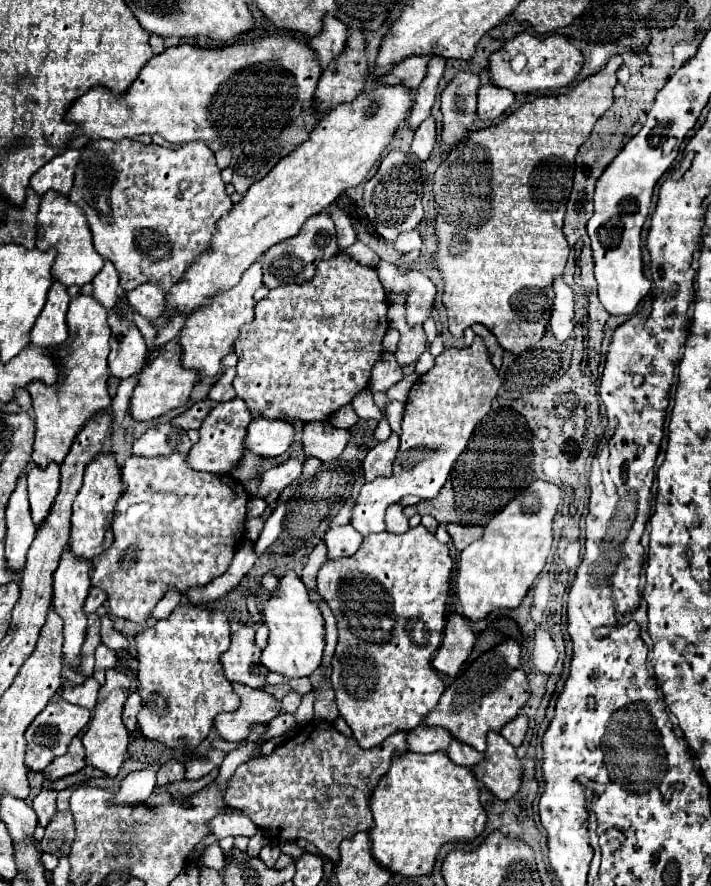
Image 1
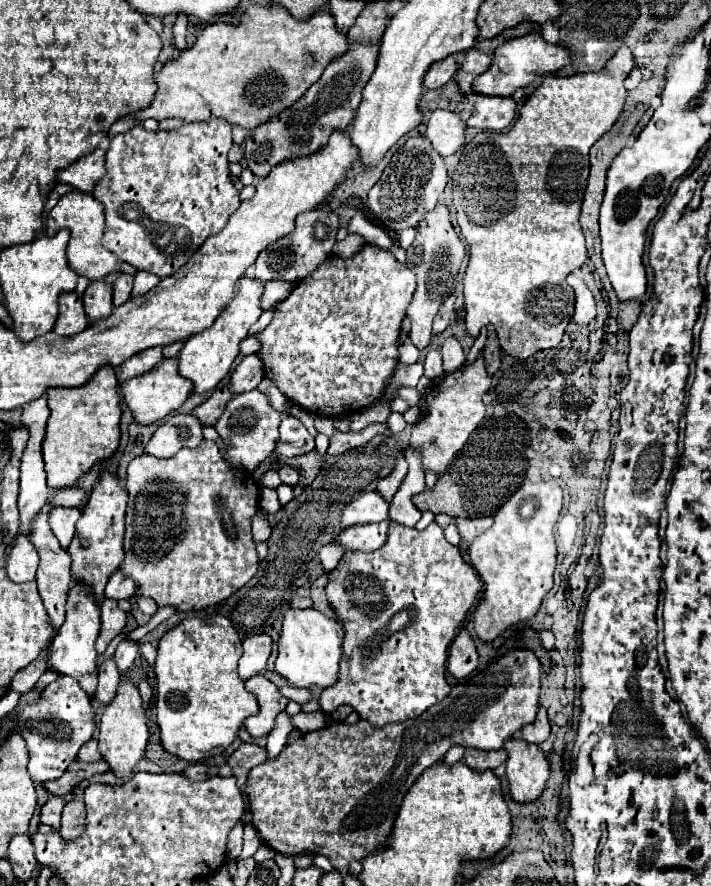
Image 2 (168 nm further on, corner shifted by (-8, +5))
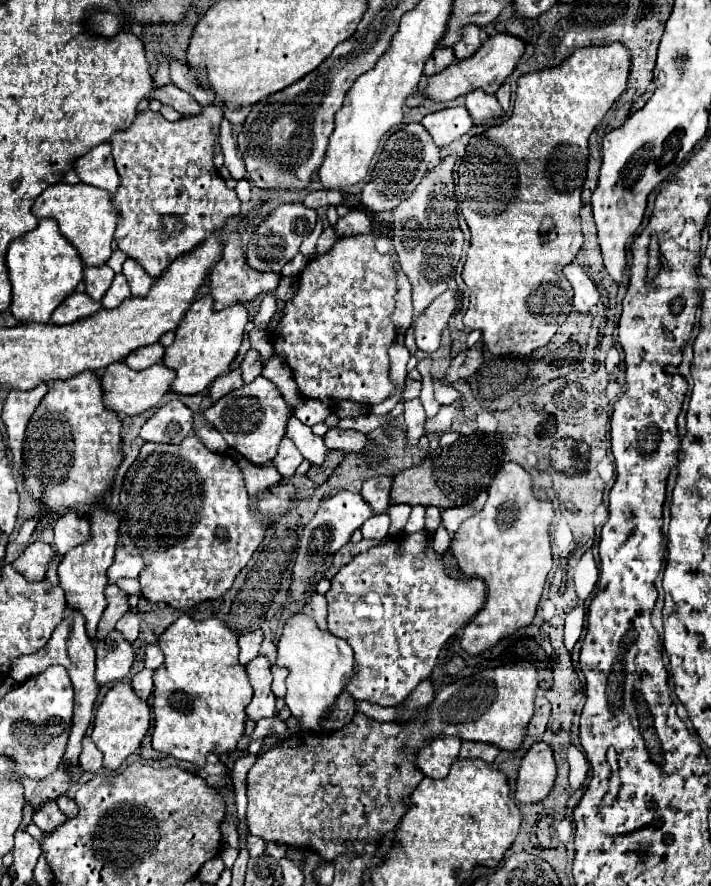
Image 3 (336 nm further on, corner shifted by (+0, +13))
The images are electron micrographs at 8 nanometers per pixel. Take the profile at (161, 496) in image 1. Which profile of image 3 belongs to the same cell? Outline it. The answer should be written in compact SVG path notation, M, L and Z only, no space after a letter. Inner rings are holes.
M188 435L180 445L144 443L136 461L126 471L118 505L120 547L128 549L128 553L144 557L146 563L144 573L138 577L142 597L150 603L166 603L174 609L188 609L226 593L240 569L258 549L264 539L264 531L288 511L294 489L296 487L288 479L282 479L266 489L262 493L262 516L252 517L248 511L244 475L230 455L208 451L198 435Z

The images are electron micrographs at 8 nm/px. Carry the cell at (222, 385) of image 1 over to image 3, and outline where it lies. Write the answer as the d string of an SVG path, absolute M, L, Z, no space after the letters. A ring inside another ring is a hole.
M250 349L250 351L244 355L244 359L242 359L242 363L240 363L240 369L242 369L242 379L244 379L244 383L254 381L254 379L262 373L260 353L254 351L254 349Z

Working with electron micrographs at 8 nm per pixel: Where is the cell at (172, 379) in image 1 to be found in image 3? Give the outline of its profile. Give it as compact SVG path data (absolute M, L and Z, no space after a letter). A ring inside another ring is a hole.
M124 363L108 365L106 373L102 375L104 403L108 405L108 409L112 409L116 413L142 415L144 411L148 411L148 409L152 409L152 407L156 407L160 403L160 399L170 391L170 385L172 385L174 377L176 377L176 371L168 369L162 363L152 365L150 369L144 369L144 371L132 371Z

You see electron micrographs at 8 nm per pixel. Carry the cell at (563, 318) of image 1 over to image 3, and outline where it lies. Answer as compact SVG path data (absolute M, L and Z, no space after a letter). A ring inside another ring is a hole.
M576 261L564 267L564 275L574 287L574 309L578 313L590 313L590 309L600 299L600 293L596 289L596 285L592 283L592 279L584 273L584 269L580 269L580 265Z

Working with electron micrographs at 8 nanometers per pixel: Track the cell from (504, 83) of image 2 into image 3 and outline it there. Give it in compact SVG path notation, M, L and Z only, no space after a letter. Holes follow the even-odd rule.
M498 33L494 37L488 37L482 43L482 47L478 49L478 53L474 53L474 57L452 63L442 73L432 75L428 79L430 85L424 93L426 93L426 97L430 97L434 101L456 99L460 95L466 95L470 91L474 91L474 89L482 89L482 91L494 95L498 91L498 87L506 81L506 77L516 69L516 65L522 59L524 53L526 53L526 43L520 37L514 37L514 35L508 35L508 33Z

